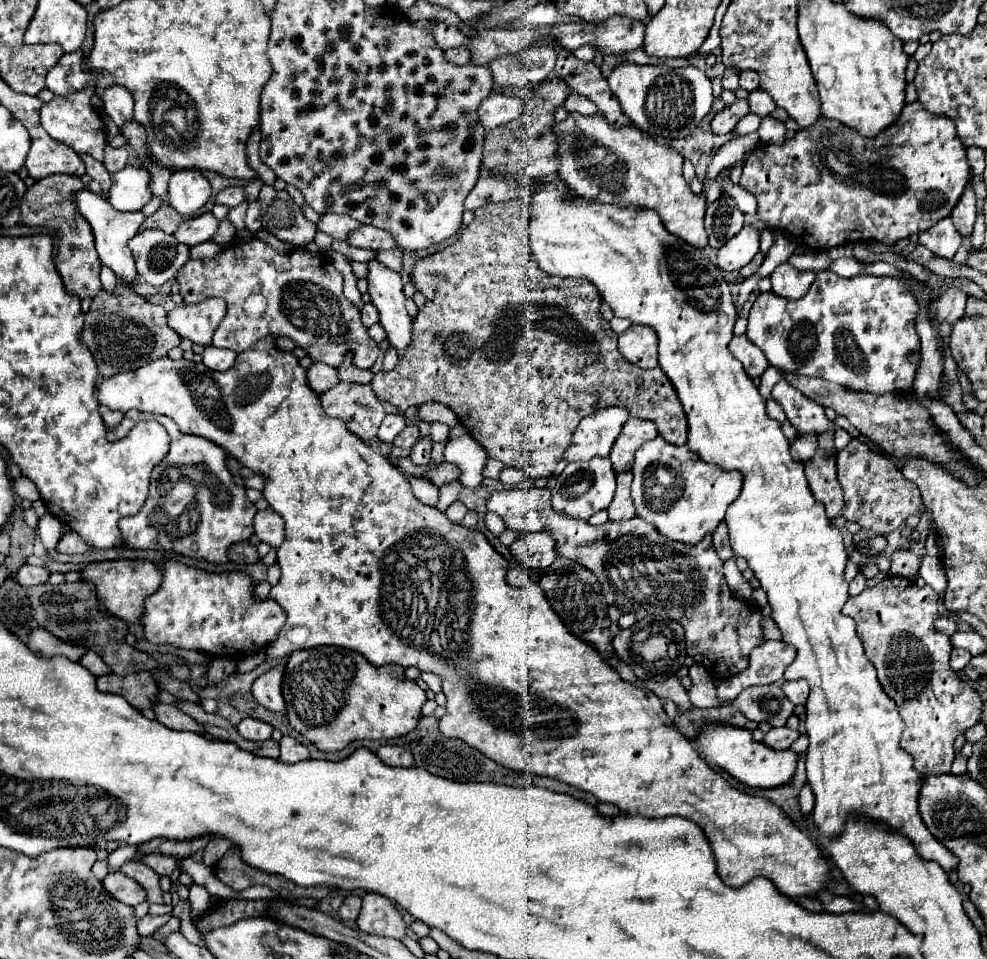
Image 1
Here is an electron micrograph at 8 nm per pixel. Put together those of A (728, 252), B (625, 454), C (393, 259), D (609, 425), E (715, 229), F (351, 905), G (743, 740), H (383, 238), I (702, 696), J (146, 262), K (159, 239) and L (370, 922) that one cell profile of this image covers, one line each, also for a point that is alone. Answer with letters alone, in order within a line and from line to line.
A
B
C
D
E
F
G
H
I
J K
L

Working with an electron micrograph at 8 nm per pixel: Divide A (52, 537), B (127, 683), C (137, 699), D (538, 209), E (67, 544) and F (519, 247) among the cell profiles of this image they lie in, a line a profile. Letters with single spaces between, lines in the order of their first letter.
A
B C
D
E
F

